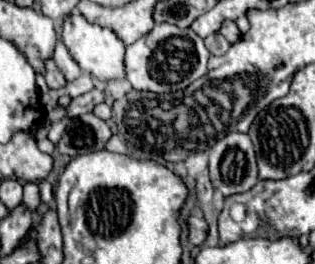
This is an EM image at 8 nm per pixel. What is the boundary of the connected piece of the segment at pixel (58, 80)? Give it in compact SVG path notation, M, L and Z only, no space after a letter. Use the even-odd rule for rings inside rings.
M49 59L49 61L45 61L45 63L47 63L47 75L45 75L47 85L49 85L51 89L59 89L59 87L63 87L63 85L65 85L65 77L63 77L61 71L57 69L55 61Z

